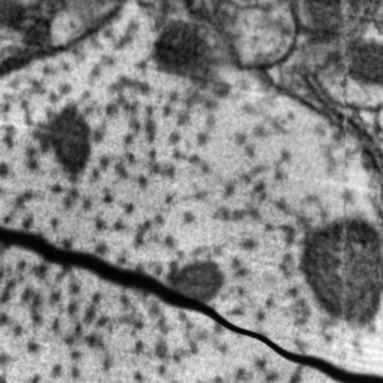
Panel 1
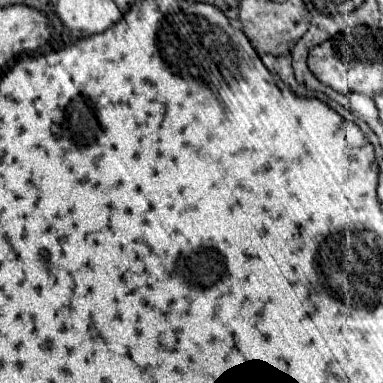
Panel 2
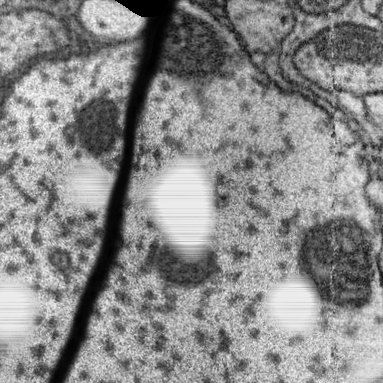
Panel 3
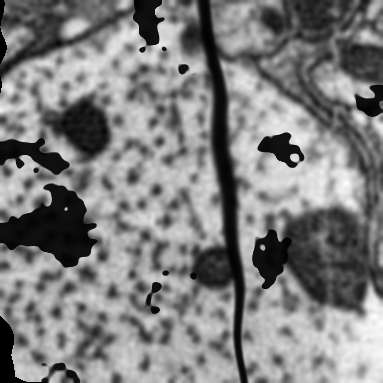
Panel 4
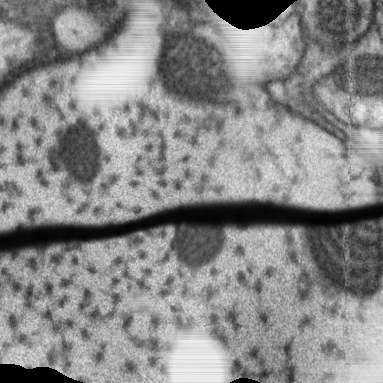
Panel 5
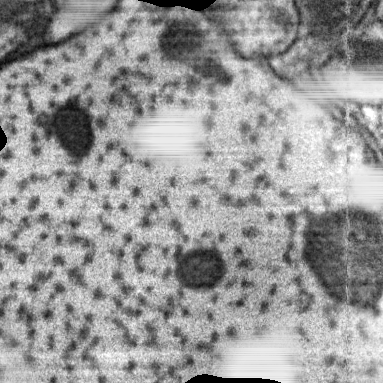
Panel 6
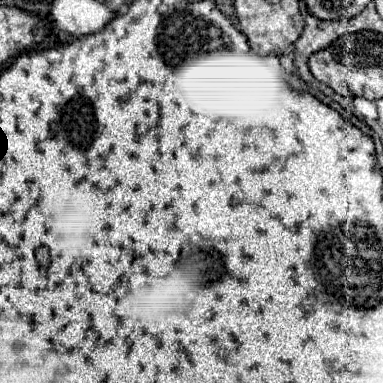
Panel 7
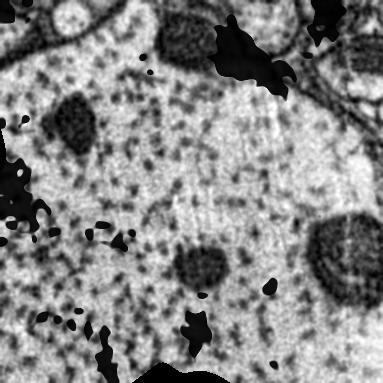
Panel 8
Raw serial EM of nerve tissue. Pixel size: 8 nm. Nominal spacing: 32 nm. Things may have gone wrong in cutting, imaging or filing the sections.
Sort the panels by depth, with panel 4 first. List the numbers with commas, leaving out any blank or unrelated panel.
4, 6, 1, 8, 5, 7, 3, 2

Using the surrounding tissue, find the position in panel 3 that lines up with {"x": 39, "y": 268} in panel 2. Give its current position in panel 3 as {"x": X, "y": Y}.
{"x": 56, "y": 272}

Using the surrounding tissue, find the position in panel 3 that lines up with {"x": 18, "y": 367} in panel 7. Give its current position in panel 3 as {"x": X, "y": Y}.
{"x": 40, "y": 372}

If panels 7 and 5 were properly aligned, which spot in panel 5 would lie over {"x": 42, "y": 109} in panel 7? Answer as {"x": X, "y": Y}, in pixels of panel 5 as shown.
{"x": 45, "y": 137}

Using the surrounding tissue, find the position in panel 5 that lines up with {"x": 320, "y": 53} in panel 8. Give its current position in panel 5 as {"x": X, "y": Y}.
{"x": 323, "y": 78}

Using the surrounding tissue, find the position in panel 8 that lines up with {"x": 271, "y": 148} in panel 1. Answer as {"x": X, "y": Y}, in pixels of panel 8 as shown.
{"x": 274, "y": 139}

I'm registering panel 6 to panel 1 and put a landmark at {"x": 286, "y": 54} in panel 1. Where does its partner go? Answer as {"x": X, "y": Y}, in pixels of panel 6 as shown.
{"x": 289, "y": 45}

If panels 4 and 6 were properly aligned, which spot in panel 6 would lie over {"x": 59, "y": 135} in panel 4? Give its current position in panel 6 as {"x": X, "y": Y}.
{"x": 49, "y": 136}

